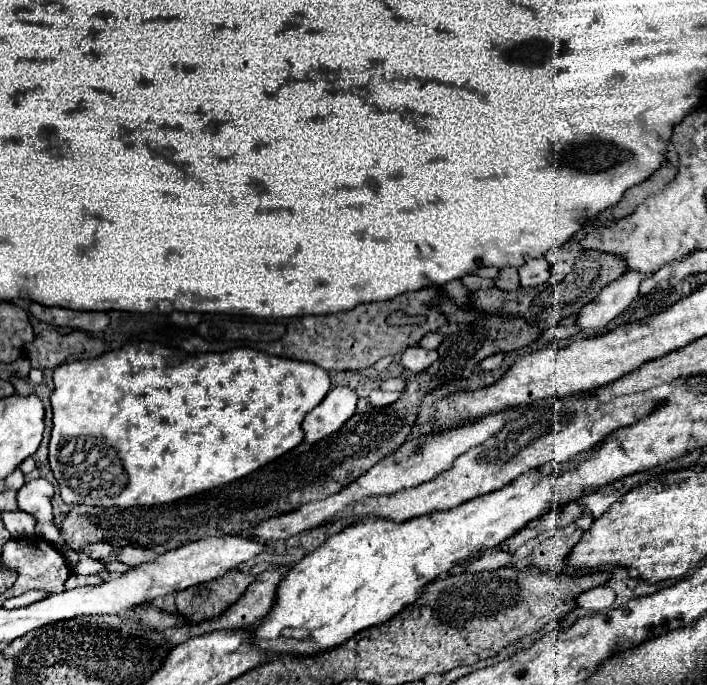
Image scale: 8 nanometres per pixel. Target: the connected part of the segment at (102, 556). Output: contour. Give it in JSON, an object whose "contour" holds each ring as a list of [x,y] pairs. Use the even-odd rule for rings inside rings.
{"contour":[[[98,542],[85,547],[82,551],[93,559],[109,562],[113,555],[113,549],[114,547],[112,544],[107,544],[107,542]]]}

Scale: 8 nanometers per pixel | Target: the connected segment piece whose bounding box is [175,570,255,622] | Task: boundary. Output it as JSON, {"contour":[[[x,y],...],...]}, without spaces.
{"contour":[[[239,570],[225,572],[223,576],[211,582],[177,592],[175,596],[177,610],[191,622],[211,620],[221,612],[225,612],[231,604],[235,604],[235,600],[247,590],[247,586],[253,580],[255,576],[243,574]]]}

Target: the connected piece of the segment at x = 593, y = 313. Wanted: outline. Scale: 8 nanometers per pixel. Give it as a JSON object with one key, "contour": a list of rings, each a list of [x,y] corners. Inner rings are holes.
{"contour":[[[627,270],[617,280],[607,284],[597,298],[593,298],[589,304],[585,304],[579,312],[577,324],[583,330],[593,330],[605,326],[609,320],[619,316],[637,296],[639,284],[645,278],[651,278],[653,274],[639,274],[637,270]]]}

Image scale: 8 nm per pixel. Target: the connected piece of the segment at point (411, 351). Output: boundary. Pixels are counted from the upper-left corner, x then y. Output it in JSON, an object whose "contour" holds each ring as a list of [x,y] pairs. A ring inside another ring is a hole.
{"contour":[[[411,346],[401,354],[401,364],[403,368],[409,368],[411,372],[419,374],[427,370],[435,360],[437,360],[437,350],[427,350],[423,346]]]}

